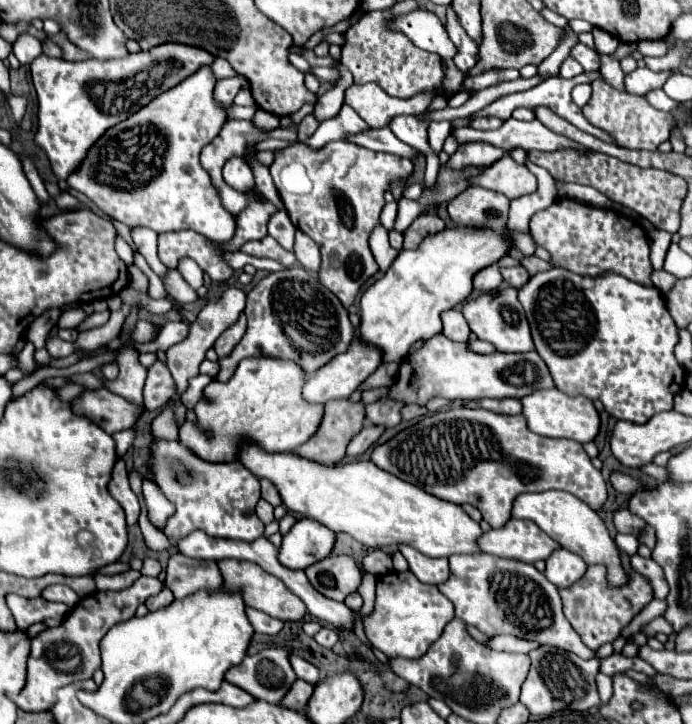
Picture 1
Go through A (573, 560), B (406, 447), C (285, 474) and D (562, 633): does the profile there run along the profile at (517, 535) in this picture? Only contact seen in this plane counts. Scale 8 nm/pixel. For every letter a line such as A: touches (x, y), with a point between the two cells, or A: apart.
A: touches (551, 553)
B: touches (501, 526)
C: touches (478, 544)
D: touches (509, 557)

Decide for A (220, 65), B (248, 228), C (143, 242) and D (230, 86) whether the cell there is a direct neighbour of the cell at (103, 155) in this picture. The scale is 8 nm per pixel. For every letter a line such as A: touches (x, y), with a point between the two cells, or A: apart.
A: touches (212, 73)
B: touches (234, 232)
C: touches (146, 226)
D: touches (215, 100)

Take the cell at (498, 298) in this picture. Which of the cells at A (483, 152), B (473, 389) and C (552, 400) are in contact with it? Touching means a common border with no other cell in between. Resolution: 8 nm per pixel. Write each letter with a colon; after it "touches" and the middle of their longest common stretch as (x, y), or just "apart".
A: apart
B: touches (515, 352)
C: apart

